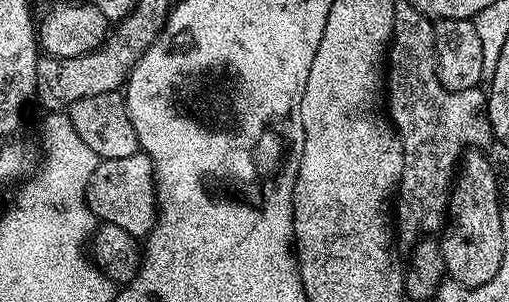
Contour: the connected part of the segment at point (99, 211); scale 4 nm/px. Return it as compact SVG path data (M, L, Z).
M141 152L120 159L101 159L96 172L92 172L92 180L88 180L86 203L99 223L116 224L116 228L124 228L134 238L145 239L158 222L154 161Z

